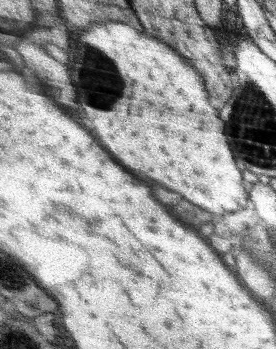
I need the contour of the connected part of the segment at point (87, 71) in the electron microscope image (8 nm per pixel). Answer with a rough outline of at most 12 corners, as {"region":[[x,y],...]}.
{"region":[[125,22],[70,74],[102,144],[222,219],[250,186],[202,74]]}

